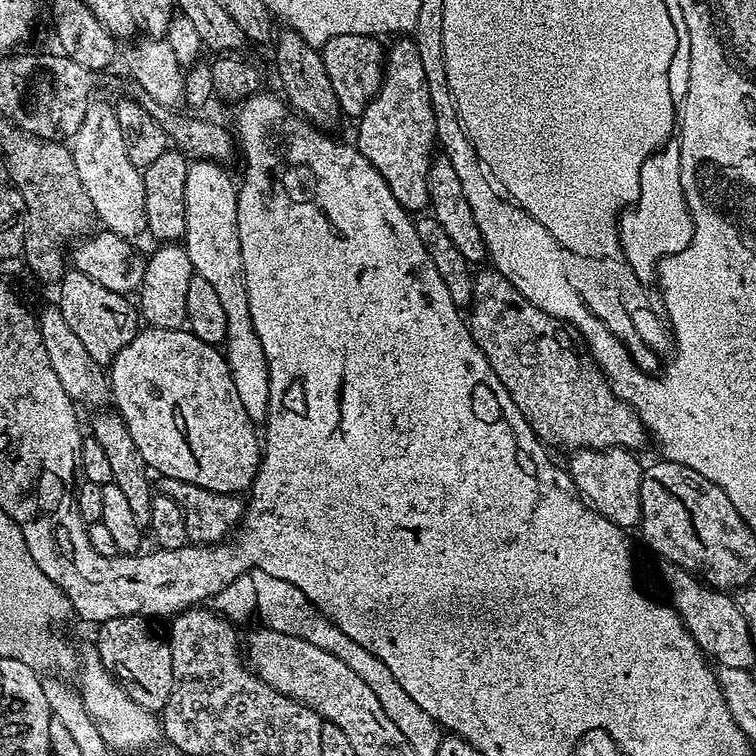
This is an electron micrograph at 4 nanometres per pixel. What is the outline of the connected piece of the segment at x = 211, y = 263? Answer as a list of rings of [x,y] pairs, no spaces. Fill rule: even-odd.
[[[192,160],[186,174],[186,230],[182,241],[184,249],[192,263],[193,273],[199,279],[210,282],[214,286],[214,294],[222,302],[222,310],[226,310],[226,334],[222,351],[230,366],[230,378],[234,378],[234,387],[238,389],[238,398],[245,408],[246,414],[254,422],[263,422],[268,416],[270,406],[270,378],[266,354],[262,350],[262,342],[258,342],[258,334],[254,330],[254,322],[250,318],[250,302],[246,298],[246,278],[242,270],[242,250],[238,242],[238,198],[236,197],[237,181],[228,177],[223,163],[214,160]]]

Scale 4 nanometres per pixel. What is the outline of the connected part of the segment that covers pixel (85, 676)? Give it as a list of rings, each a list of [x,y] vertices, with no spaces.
[[[88,646],[85,652],[81,651],[78,660],[82,665],[78,672],[78,677],[80,676],[78,691],[90,719],[96,724],[98,732],[111,751],[118,753],[118,751],[138,750],[161,741],[162,722],[159,715],[139,706],[126,694],[126,690],[118,683],[116,677],[111,676],[102,666],[95,646]]]

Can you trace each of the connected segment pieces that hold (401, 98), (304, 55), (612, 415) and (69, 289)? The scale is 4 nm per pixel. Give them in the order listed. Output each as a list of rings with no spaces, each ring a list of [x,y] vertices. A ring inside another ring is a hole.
[[[396,38],[391,41],[384,62],[384,80],[378,94],[359,116],[354,143],[360,153],[386,178],[390,194],[410,214],[429,207],[428,171],[434,155],[436,127],[434,110],[430,102],[430,90],[426,82],[426,70],[422,66],[422,54],[418,54],[416,40]]]
[[[285,27],[275,37],[276,44],[276,76],[284,87],[283,99],[293,112],[312,121],[321,130],[332,130],[342,113],[338,106],[338,94],[334,94],[334,86],[330,86],[330,74],[326,74],[326,66],[322,62],[319,51],[311,48],[293,28]]]
[[[481,267],[479,269],[481,272],[477,271],[472,278],[470,305],[472,313],[467,313],[466,323],[472,332],[474,342],[486,354],[494,374],[498,374],[510,398],[514,398],[514,406],[522,410],[526,422],[536,431],[536,437],[541,442],[547,442],[549,445],[557,444],[560,448],[568,448],[567,450],[581,448],[640,450],[644,444],[644,436],[646,437],[640,413],[612,391],[612,385],[609,384],[603,368],[576,349],[571,336],[573,333],[562,326],[561,321],[538,310],[538,306],[526,302],[522,294],[518,294],[518,290],[514,290],[514,286],[510,286],[510,282],[506,282],[506,278],[502,278],[502,274],[495,268],[484,267]]]
[[[75,270],[65,271],[59,281],[60,300],[58,307],[62,318],[74,335],[86,346],[90,358],[102,366],[111,365],[112,359],[136,337],[138,331],[138,308],[131,299],[122,294],[114,294],[114,290],[106,290],[106,286],[98,286],[94,278],[86,278],[86,274]]]

